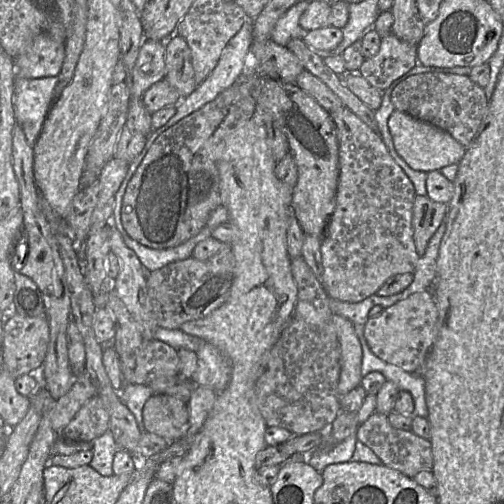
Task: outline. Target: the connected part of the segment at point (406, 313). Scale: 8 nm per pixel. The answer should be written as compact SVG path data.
M432 291L410 295L364 324L363 335L371 350L381 360L409 373L417 373L424 367L426 358L435 343L438 311Z

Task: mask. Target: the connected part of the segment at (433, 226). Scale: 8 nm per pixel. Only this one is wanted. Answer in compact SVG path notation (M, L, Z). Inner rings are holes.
M416 195L413 204L413 239L416 251L424 255L429 240L446 219L448 204L435 202L427 196Z

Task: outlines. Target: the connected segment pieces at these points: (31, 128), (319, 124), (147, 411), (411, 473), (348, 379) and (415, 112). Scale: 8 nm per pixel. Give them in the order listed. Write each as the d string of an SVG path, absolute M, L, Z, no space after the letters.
M58 75L15 79L13 107L16 125L22 128L30 145L35 143L42 130L58 81Z
M249 72L251 93L261 110L270 112L285 134L289 154L295 160L298 179L293 187L291 210L305 235L322 239L335 208L339 180L339 145L330 115L296 85L285 85L269 77Z
M154 395L143 407L145 430L170 442L182 438L189 412L187 403L170 395Z
M374 412L358 426L355 436L358 441L373 451L384 466L397 470L408 478L413 479L421 471L432 470L433 456L430 441L417 436L411 431L392 427L386 415Z
M333 314L330 323L334 327L341 354L338 393L343 396L361 384L362 347L354 325L348 319Z
M434 74L411 76L392 88L391 102L395 111L430 123L449 133L468 148L476 137L486 116L489 102L484 88L474 83L468 75Z

